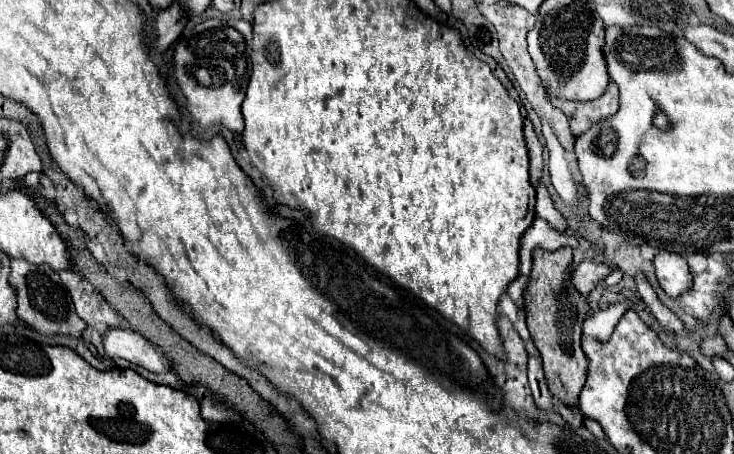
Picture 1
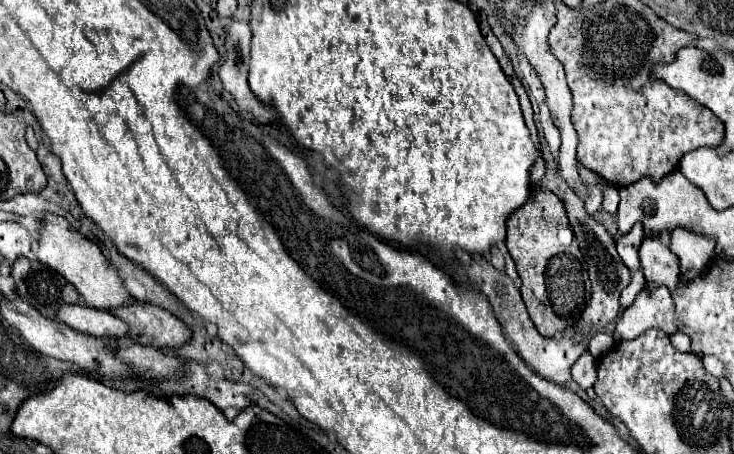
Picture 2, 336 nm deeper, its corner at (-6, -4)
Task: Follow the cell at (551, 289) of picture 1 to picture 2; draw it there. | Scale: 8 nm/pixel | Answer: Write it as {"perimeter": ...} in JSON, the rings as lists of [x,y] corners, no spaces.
{"perimeter":[[[533,186],[529,200],[507,220],[505,244],[515,260],[519,278],[523,282],[523,302],[539,334],[553,338],[565,332],[567,326],[575,326],[581,320],[587,298],[591,296],[591,282],[587,264],[573,236],[561,200],[541,186]]]}

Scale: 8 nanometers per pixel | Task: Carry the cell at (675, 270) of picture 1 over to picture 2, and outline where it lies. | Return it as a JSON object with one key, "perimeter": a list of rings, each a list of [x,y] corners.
{"perimeter":[[[673,230],[671,252],[679,258],[683,282],[695,280],[715,258],[713,242],[709,242],[709,238],[697,238],[697,234],[689,230]]]}

